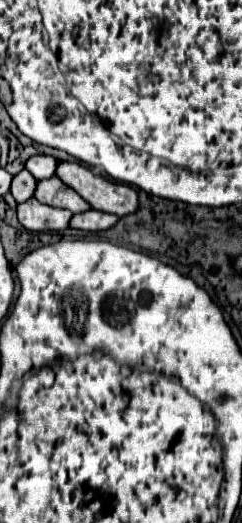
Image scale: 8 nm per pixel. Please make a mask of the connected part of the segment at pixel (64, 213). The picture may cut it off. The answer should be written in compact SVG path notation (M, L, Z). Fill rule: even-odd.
M27 200L17 206L17 218L19 222L31 230L31 232L43 232L43 230L65 230L69 226L69 218L73 214L69 210L53 208L47 204L41 204L39 200Z

